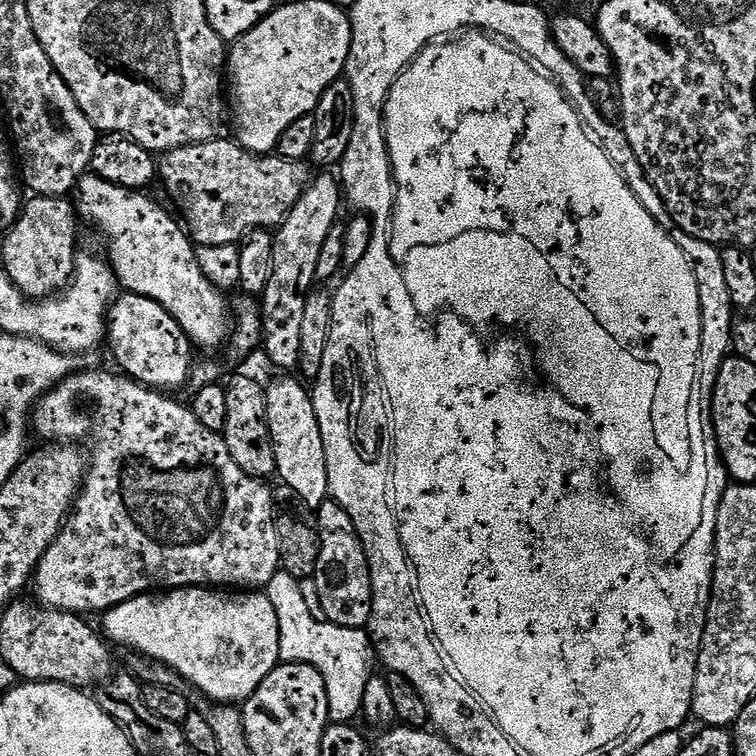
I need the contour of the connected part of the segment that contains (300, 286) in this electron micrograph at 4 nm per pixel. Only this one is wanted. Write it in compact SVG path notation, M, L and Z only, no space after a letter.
M335 175L320 176L309 183L300 193L300 199L293 203L290 214L284 217L283 224L275 233L276 240L270 251L270 279L262 293L262 348L280 368L292 368L300 360L300 347L304 344L304 311L308 304L304 299L316 280L316 271L320 268L320 255L324 252L324 243L336 224L336 215L342 204L342 185Z

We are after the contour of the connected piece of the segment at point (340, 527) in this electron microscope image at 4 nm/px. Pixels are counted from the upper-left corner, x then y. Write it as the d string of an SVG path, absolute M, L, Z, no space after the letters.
M325 502L320 505L318 515L320 515L320 524L318 523L320 557L314 583L316 583L316 596L320 599L320 608L324 611L323 619L329 624L337 624L340 627L367 629L372 618L372 567L368 565L364 543L356 533L352 517L346 514L341 504Z

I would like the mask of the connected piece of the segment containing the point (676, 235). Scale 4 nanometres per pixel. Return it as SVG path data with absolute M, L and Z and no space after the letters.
M673 227L672 237L678 247L687 254L692 261L696 277L700 284L700 305L702 306L702 350L700 351L700 390L711 392L710 384L718 384L720 368L729 359L730 349L734 344L734 305L730 298L730 286L726 284L726 270L721 249L715 244L707 244L690 234L686 230Z

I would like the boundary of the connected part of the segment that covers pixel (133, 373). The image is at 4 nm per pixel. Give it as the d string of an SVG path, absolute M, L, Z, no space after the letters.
M124 294L106 320L106 336L112 339L116 360L131 379L153 389L180 388L189 383L194 345L178 322L158 302L145 296Z

